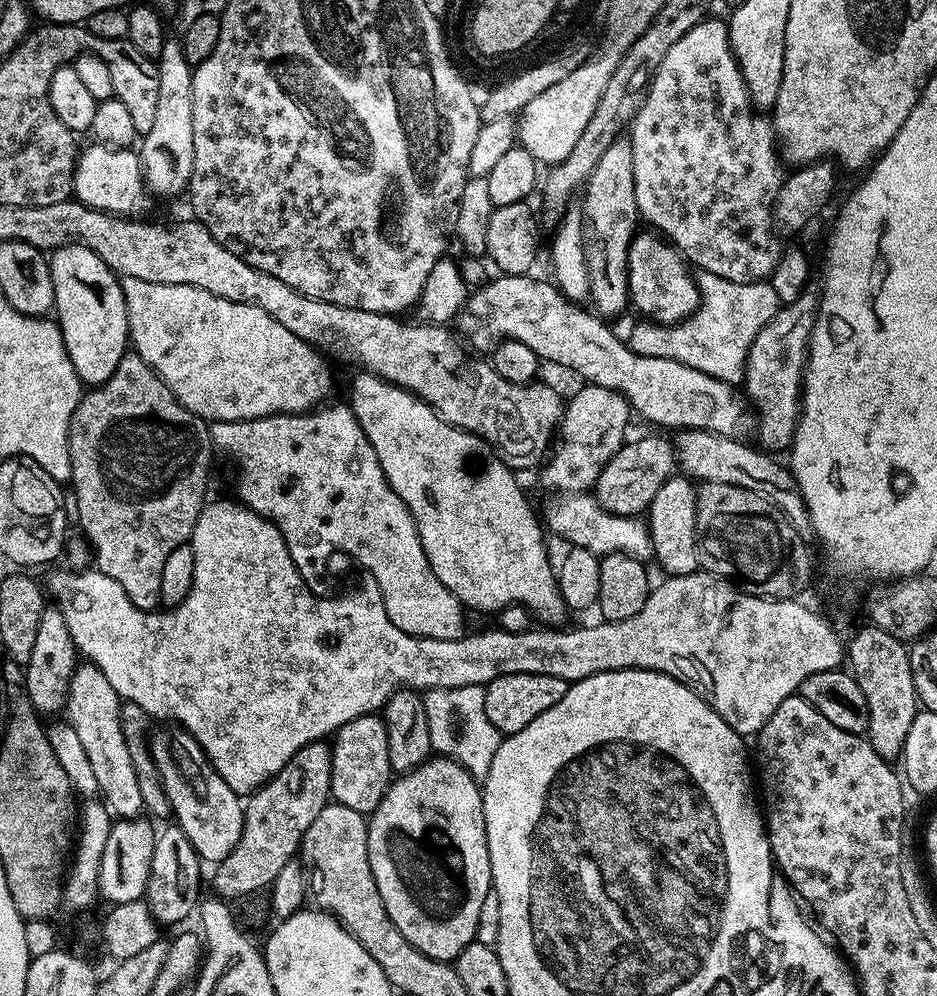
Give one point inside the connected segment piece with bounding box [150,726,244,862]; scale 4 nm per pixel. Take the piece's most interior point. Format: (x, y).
(209, 813)

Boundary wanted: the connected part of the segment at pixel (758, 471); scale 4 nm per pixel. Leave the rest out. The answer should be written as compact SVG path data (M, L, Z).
M697 428L681 431L677 436L680 437L675 437L674 444L678 449L678 468L681 473L687 474L696 482L718 482L726 486L742 486L746 490L754 490L784 511L794 530L798 530L805 542L813 539L808 507L787 463L779 464L775 455L756 446L751 448L750 445L743 444L743 439L734 436L715 436L712 432L703 432Z

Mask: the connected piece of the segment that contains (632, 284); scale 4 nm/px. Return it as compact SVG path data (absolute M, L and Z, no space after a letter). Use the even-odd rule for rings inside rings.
M644 231L629 246L628 294L631 307L636 307L641 312L641 317L651 321L666 325L676 324L686 319L699 306L697 277L679 248L655 231Z

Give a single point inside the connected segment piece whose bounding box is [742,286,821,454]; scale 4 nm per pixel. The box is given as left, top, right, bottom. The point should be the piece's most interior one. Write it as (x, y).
(773, 378)

